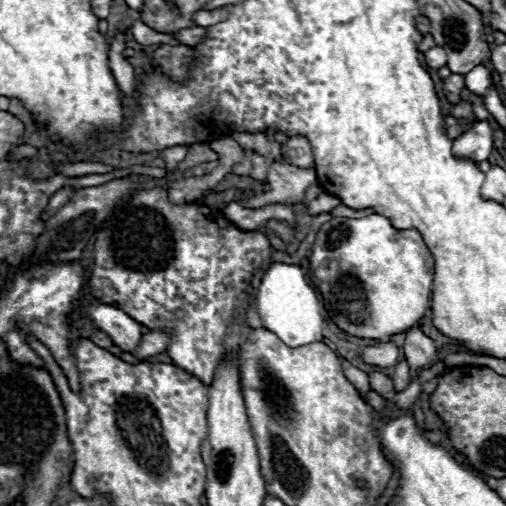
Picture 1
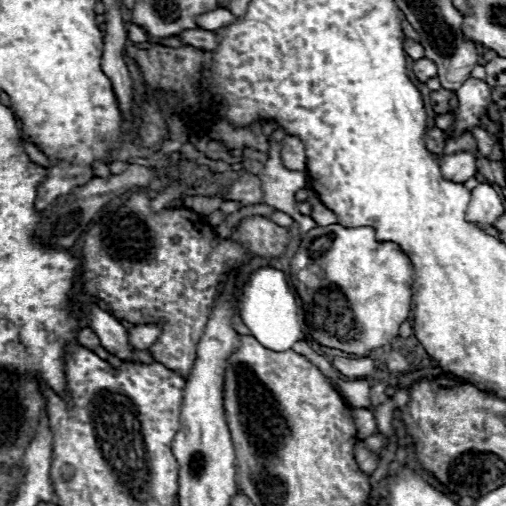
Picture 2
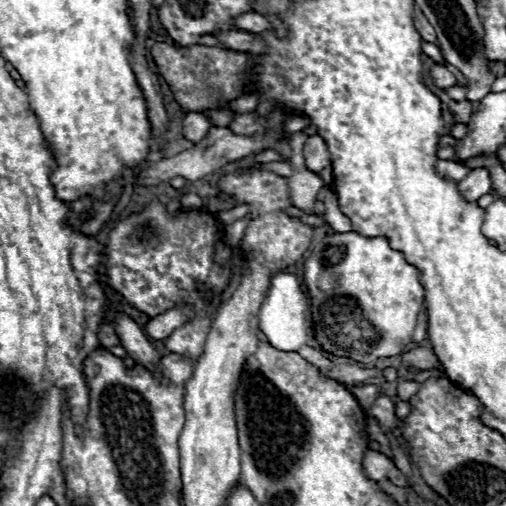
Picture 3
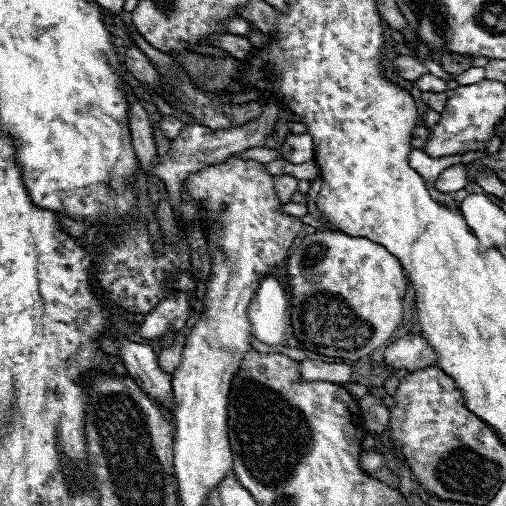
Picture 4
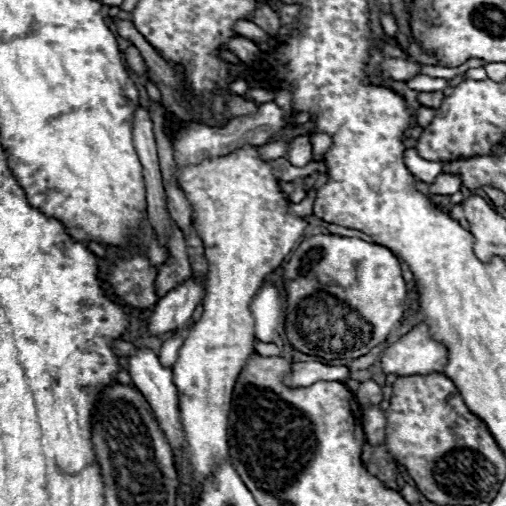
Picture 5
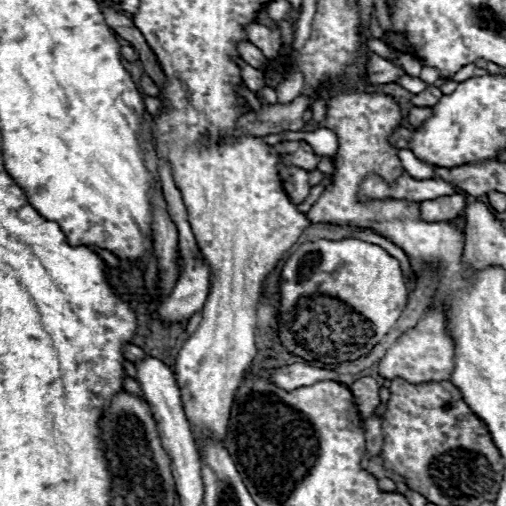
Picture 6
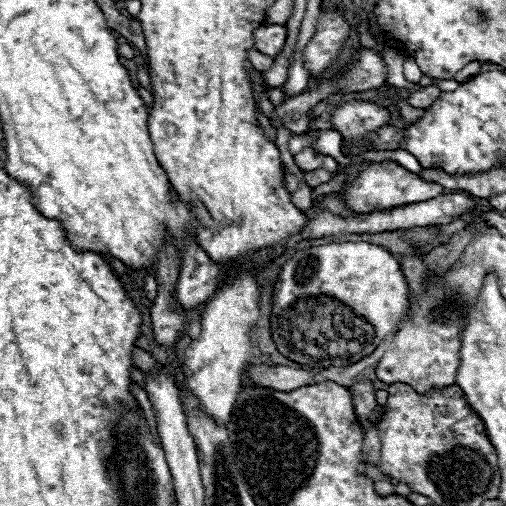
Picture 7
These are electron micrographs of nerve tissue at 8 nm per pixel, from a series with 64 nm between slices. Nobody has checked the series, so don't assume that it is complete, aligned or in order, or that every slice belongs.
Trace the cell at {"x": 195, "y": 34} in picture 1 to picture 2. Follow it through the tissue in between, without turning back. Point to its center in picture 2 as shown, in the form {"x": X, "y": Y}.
{"x": 201, "y": 39}

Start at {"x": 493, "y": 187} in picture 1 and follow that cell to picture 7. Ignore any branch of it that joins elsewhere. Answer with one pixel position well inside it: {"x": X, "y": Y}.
{"x": 425, "y": 353}

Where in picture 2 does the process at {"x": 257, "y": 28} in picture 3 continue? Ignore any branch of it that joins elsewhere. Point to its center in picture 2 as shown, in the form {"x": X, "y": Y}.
{"x": 214, "y": 20}

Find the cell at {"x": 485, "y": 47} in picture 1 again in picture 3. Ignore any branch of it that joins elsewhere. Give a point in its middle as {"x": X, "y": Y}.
{"x": 461, "y": 35}

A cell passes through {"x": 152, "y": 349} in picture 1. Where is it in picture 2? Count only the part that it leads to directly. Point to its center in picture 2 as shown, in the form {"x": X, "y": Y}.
{"x": 142, "y": 337}

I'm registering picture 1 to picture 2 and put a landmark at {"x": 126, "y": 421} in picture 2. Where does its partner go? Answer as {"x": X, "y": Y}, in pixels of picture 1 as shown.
{"x": 149, "y": 423}

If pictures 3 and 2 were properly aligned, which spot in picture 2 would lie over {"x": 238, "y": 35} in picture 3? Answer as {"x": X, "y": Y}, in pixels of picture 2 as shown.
{"x": 212, "y": 36}

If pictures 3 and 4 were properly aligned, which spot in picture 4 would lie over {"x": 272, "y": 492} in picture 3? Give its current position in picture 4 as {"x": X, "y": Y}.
{"x": 267, "y": 491}

